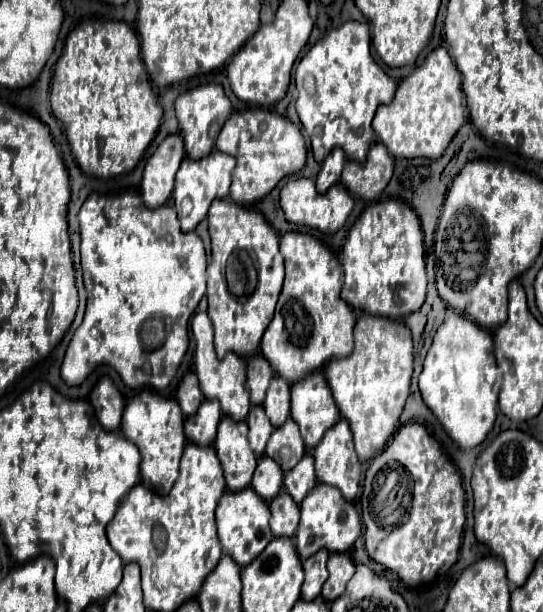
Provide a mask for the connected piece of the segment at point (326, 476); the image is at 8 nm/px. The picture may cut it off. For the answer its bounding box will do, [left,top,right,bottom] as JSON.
[313,421,361,501]

